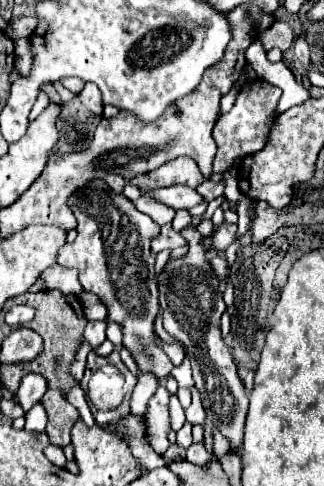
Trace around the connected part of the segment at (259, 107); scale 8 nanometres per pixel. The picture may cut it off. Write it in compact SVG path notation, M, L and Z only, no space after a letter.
M264 79L250 81L240 89L232 111L222 113L214 127L214 141L218 145L218 153L214 159L214 173L220 173L220 171L226 171L228 167L232 167L236 157L252 155L264 147L264 137L270 129L270 117L276 109L280 95L282 95L280 87L270 85Z

